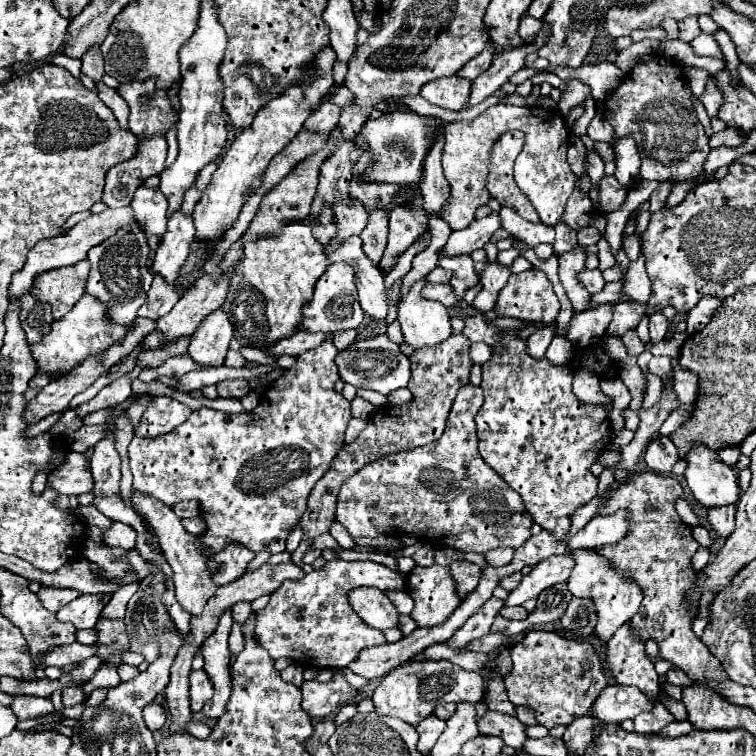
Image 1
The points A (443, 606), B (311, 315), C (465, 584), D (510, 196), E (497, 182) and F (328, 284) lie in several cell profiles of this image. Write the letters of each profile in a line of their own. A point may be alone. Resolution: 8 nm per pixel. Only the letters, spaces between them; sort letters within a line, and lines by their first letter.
A
B F
C
D E

